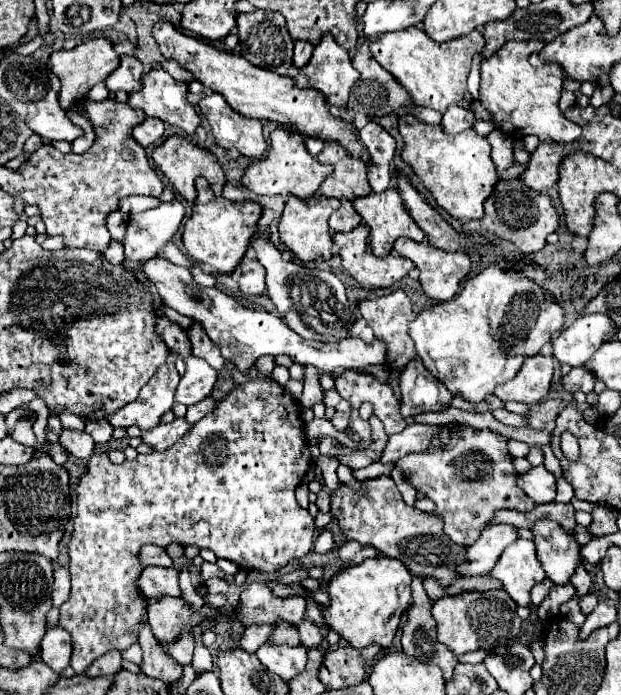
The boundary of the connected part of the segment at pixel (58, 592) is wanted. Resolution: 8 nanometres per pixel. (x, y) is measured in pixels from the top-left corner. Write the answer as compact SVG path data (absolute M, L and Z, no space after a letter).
M57 568L55 570L55 584L53 584L53 594L51 594L51 600L53 600L53 606L59 608L67 598L69 598L69 592L71 592L71 582L69 582L69 570L67 568Z

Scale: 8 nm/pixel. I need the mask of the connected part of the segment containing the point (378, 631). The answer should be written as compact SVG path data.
M387 556L365 560L357 566L347 566L337 576L333 576L327 586L331 602L323 612L323 620L357 650L369 644L389 648L395 638L401 614L411 602L409 584L411 572L399 560Z

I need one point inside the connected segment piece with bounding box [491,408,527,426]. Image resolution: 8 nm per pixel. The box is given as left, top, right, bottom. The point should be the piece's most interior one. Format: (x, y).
(502, 415)

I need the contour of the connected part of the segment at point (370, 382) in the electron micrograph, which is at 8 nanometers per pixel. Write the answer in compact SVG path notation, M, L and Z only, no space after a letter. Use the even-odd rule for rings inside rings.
M343 372L335 376L335 390L349 402L353 412L357 412L363 402L369 402L375 416L385 424L387 434L395 434L405 428L405 418L399 412L401 400L395 396L389 384L377 382L373 374Z

